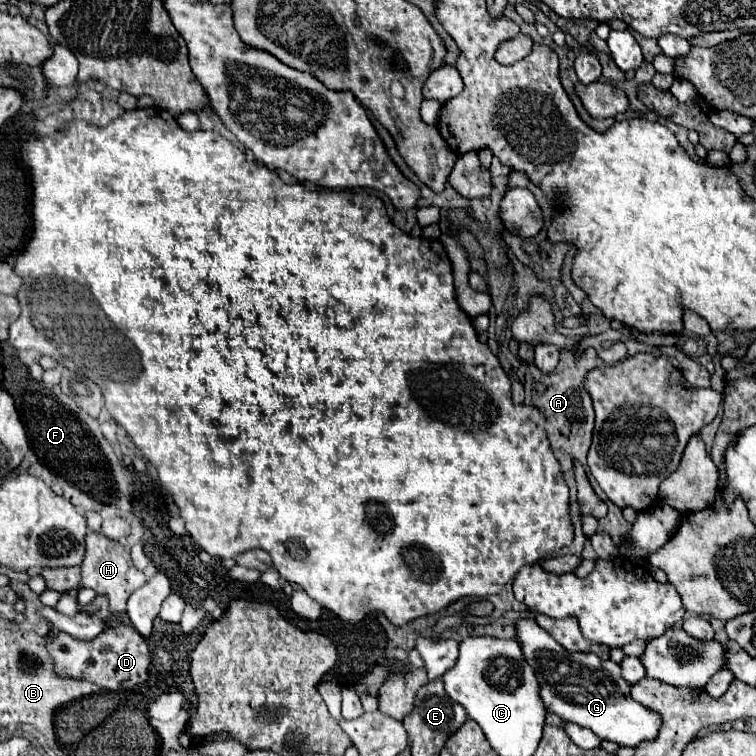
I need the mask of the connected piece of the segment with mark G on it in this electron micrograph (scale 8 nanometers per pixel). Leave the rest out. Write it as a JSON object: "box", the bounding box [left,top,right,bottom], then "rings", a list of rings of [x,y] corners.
{"box":[514,619,662,747],"rings":[[[520,619],[514,623],[514,629],[526,663],[534,667],[536,673],[542,673],[540,699],[550,713],[556,713],[564,721],[578,723],[580,727],[594,731],[600,739],[618,745],[634,747],[638,741],[656,737],[662,723],[658,713],[650,713],[630,699],[628,683],[622,679],[618,663],[610,659],[604,661],[596,653],[572,653],[564,649],[534,619]]]}

